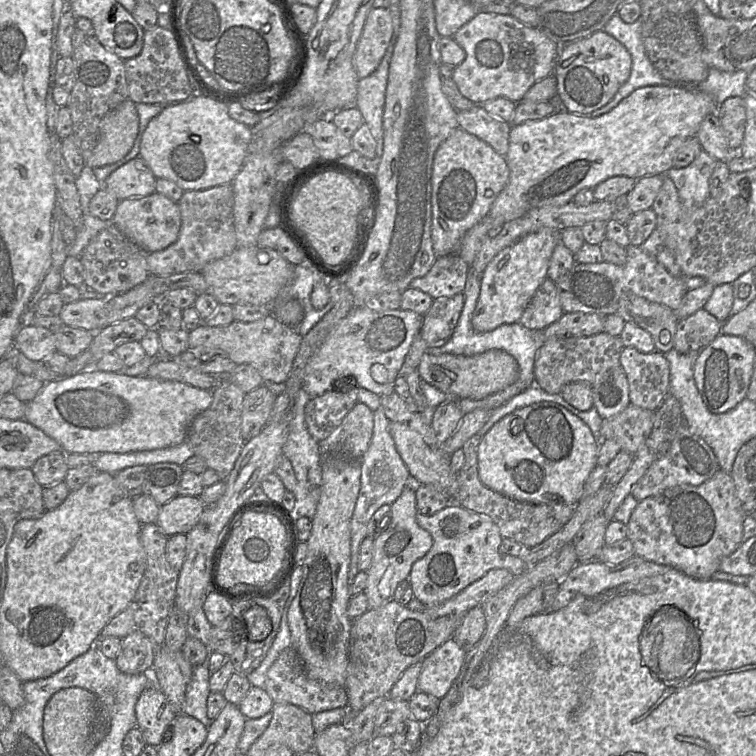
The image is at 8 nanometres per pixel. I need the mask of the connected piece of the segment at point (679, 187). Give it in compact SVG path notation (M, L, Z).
M700 149L692 163L681 169L671 168L664 177L675 185L681 203L686 207L700 206L710 196L709 178L716 161Z

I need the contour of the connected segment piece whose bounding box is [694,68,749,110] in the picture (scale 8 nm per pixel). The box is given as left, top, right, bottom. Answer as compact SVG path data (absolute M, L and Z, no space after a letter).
M709 68L705 80L700 82L697 86L694 86L694 88L710 94L715 100L717 110L717 107L726 99L744 97L748 93L746 88L748 73L749 71L725 72L715 68Z

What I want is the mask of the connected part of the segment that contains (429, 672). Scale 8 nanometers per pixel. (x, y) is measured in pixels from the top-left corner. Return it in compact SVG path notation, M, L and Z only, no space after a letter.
M448 639L422 661L418 691L442 699L455 683L465 662L466 652Z

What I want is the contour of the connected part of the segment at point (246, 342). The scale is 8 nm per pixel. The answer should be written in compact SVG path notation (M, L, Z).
M270 313L257 321L234 320L228 325L217 327L208 326L202 322L189 332L188 350L206 356L212 350L219 349L237 365L253 365L264 379L264 383L285 383L290 375L302 338L303 336L294 327L282 323Z

